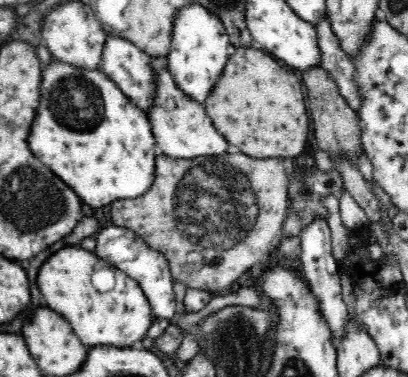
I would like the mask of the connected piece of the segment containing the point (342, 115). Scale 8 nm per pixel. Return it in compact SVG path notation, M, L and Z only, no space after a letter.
M315 66L307 72L301 74L302 84L307 88L307 102L309 102L309 112L313 118L313 137L317 140L316 145L319 150L326 152L333 164L337 160L350 162L353 166L359 166L359 156L364 153L363 141L361 140L361 129L357 113L348 106L339 94L336 82L329 78L328 72L321 66Z

